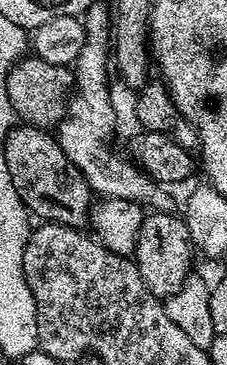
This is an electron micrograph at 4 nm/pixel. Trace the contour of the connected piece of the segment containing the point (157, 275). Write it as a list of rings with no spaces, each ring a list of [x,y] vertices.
[[[158,209],[147,214],[142,220],[139,229],[138,242],[136,243],[132,258],[138,264],[140,277],[148,285],[148,289],[159,297],[169,297],[177,293],[187,279],[191,278],[190,262],[196,256],[196,244],[185,218],[181,214],[169,215],[166,209]]]

